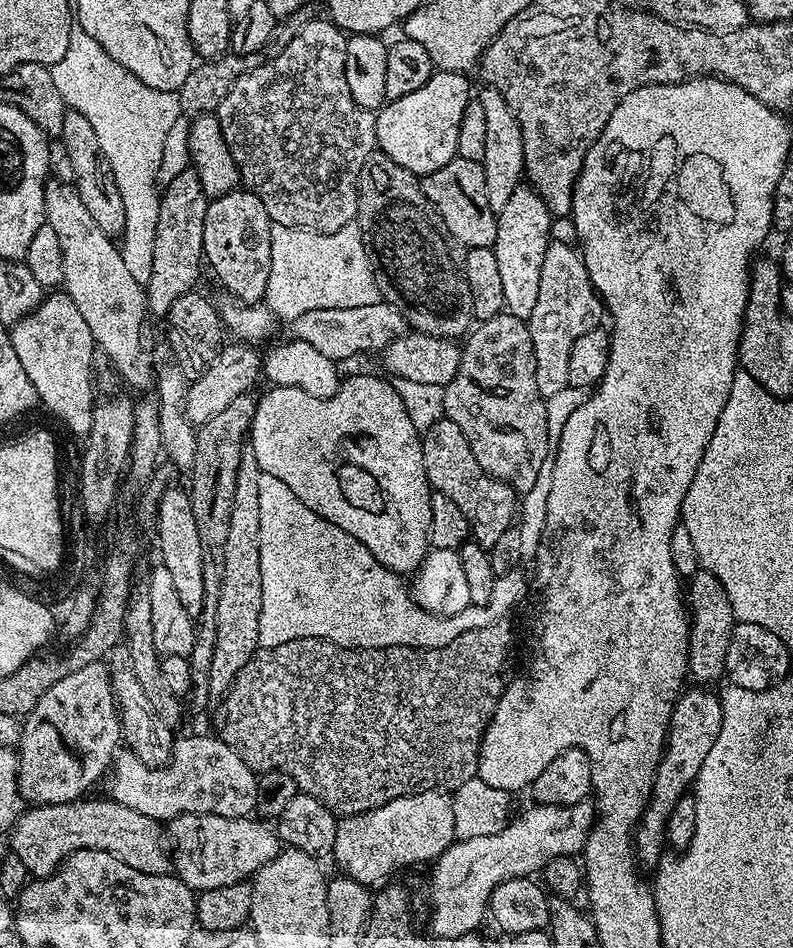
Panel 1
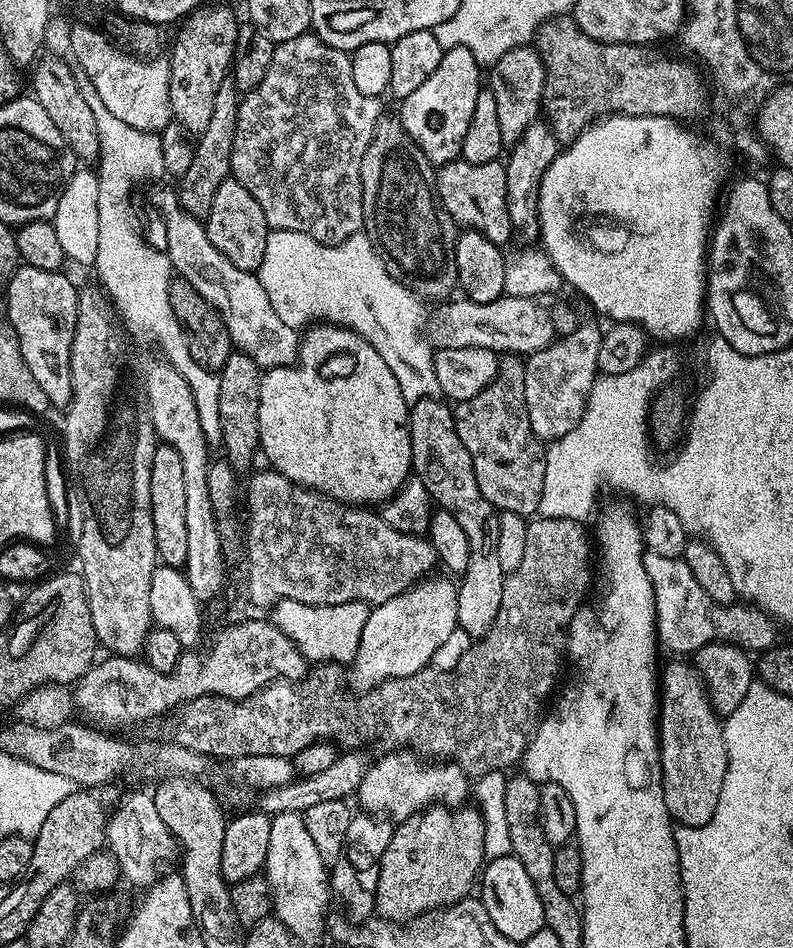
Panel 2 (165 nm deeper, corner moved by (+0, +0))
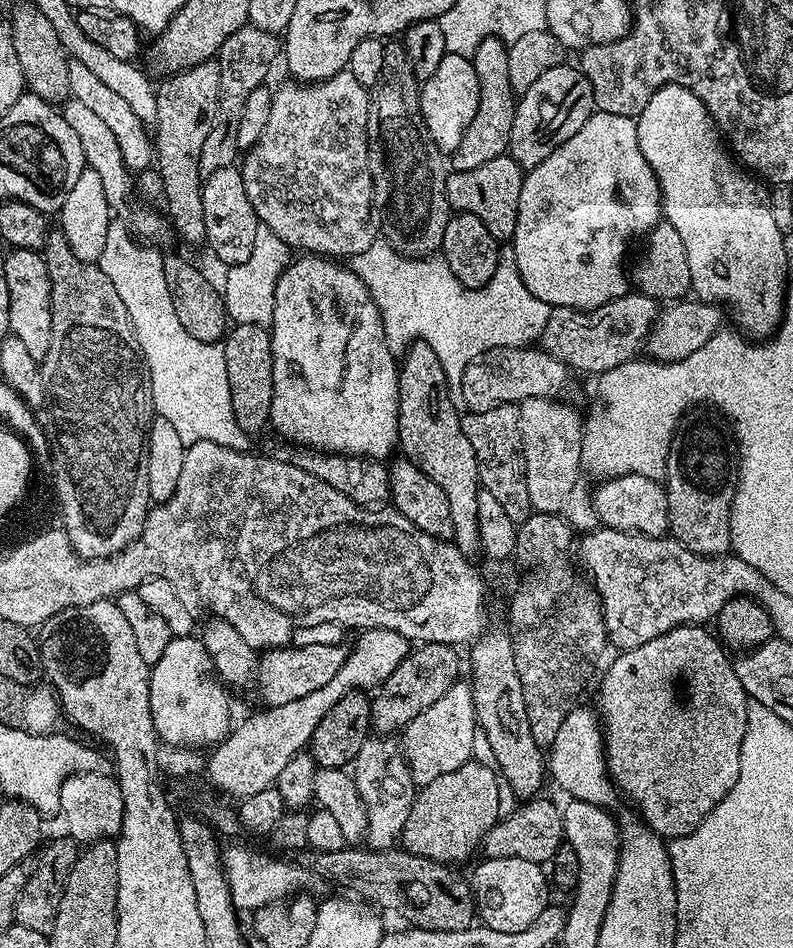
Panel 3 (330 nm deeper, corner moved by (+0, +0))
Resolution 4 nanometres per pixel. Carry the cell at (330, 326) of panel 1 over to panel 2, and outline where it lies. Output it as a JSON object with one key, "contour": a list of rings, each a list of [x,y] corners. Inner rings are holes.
{"contour":[[[499,296],[494,302],[474,302],[467,298],[449,299],[441,303],[436,313],[426,320],[426,335],[433,347],[465,348],[478,346],[497,354],[511,354],[521,358],[533,356],[538,350],[549,348],[558,337],[573,332],[578,317],[560,304],[551,312],[543,299],[535,296]]]}

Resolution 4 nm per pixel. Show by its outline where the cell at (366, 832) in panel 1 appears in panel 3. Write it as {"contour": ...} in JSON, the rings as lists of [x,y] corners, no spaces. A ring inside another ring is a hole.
{"contour":[[[468,682],[452,684],[450,690],[446,690],[438,702],[434,702],[434,706],[426,706],[418,718],[410,721],[402,730],[402,747],[417,785],[434,782],[434,778],[450,774],[450,770],[458,770],[458,766],[473,759],[471,747],[476,726],[472,686]]]}

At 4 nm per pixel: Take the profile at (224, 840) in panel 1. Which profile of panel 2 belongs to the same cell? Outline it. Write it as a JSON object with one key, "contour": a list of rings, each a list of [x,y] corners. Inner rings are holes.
{"contour":[[[132,790],[112,809],[106,829],[106,848],[111,852],[116,865],[120,868],[121,877],[132,884],[147,886],[158,879],[156,867],[167,860],[177,859],[178,845],[172,831],[162,822],[158,814],[158,806],[154,806],[152,792],[148,790]]]}

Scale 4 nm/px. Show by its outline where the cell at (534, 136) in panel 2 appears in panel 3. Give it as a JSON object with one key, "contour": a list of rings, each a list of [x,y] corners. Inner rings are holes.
{"contour":[[[565,62],[546,70],[534,86],[519,93],[507,155],[512,156],[520,168],[527,170],[541,164],[555,148],[566,142],[566,138],[574,138],[593,114],[596,99],[590,78],[586,78],[579,67],[572,65],[571,68],[570,64]]]}

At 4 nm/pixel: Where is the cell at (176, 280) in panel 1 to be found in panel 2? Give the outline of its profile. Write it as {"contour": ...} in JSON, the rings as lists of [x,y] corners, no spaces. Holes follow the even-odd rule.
{"contour":[[[224,79],[214,97],[214,108],[211,111],[210,122],[207,123],[204,130],[198,133],[198,139],[195,141],[190,158],[190,166],[186,169],[186,174],[182,174],[178,178],[180,205],[191,216],[207,218],[210,214],[210,206],[214,206],[214,194],[217,192],[218,186],[224,180],[229,179],[232,171],[234,130],[238,122],[238,106],[241,99],[241,93],[237,91],[234,80]]]}

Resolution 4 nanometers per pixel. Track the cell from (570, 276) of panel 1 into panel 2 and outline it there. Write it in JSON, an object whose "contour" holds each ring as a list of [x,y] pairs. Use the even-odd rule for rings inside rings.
{"contour":[[[577,323],[573,332],[557,338],[549,348],[538,350],[524,360],[526,374],[526,414],[541,442],[561,440],[582,418],[588,400],[598,384],[598,346],[602,332],[592,324]]]}

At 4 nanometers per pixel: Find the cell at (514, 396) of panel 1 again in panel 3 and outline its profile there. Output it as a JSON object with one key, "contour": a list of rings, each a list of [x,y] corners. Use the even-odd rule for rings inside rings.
{"contour":[[[499,404],[485,412],[468,412],[461,415],[462,434],[474,446],[474,458],[478,462],[480,487],[494,494],[506,514],[518,525],[532,515],[534,509],[530,502],[530,490],[526,490],[526,466],[524,447],[520,437],[520,410],[515,404]]]}

